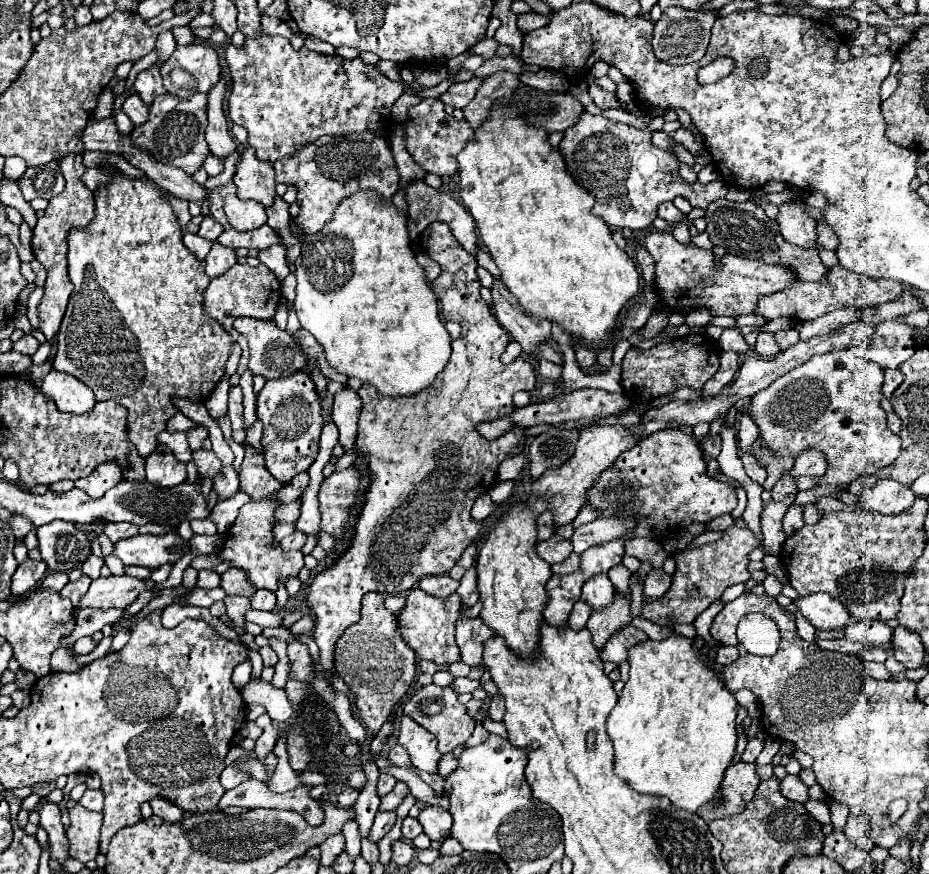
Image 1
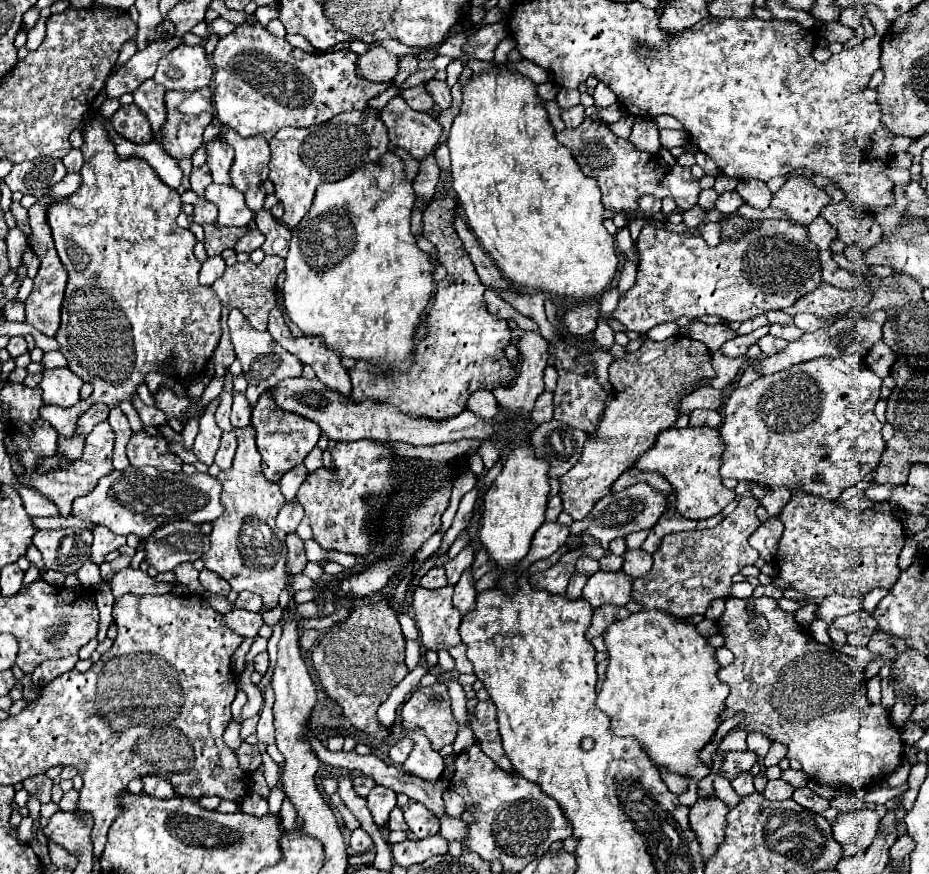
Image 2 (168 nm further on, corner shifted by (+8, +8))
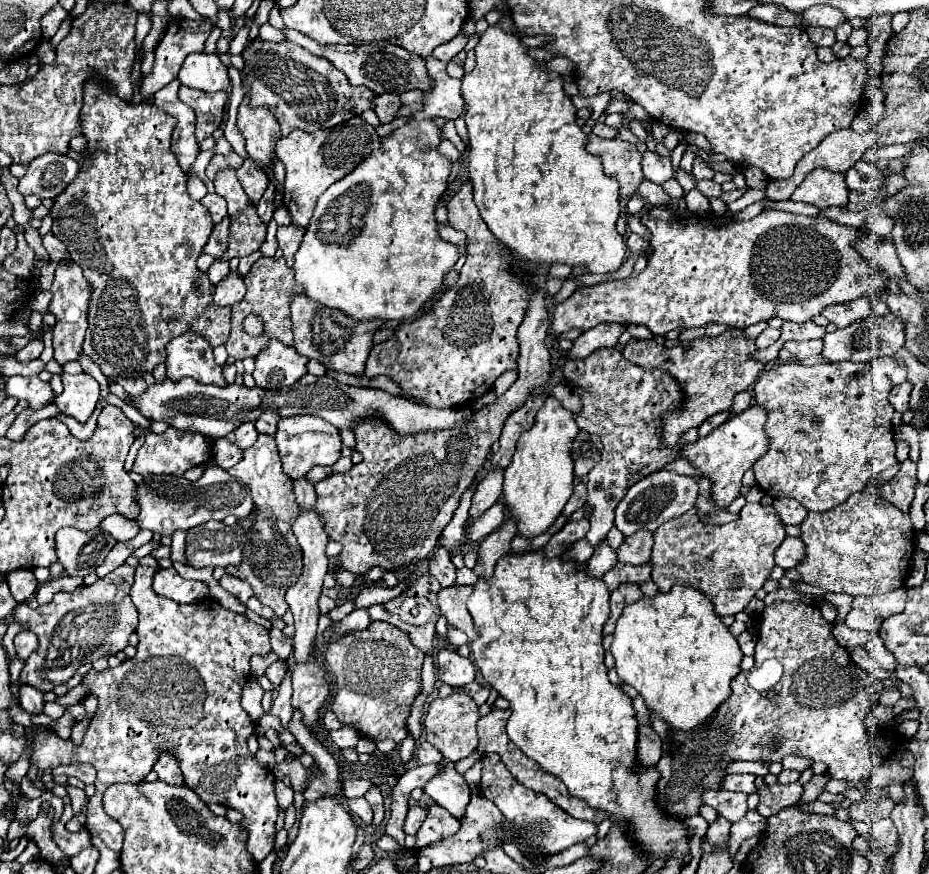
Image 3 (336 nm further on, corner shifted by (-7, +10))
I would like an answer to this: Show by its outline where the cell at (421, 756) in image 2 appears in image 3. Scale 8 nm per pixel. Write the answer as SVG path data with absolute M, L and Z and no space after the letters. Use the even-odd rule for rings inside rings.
M449 760L437 762L439 772L425 784L425 792L445 810L449 810L457 820L463 818L465 806L469 804L469 786L461 774L457 774L455 764Z

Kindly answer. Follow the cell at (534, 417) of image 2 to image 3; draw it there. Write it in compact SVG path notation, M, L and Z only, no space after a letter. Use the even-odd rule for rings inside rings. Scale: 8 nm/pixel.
M553 396L545 400L535 416L535 426L527 430L511 458L509 468L505 470L503 498L509 508L511 518L515 520L517 534L523 538L535 538L547 532L555 518L559 518L563 506L573 492L573 458L571 458L571 440L577 436L579 428L573 420L573 414L561 406Z

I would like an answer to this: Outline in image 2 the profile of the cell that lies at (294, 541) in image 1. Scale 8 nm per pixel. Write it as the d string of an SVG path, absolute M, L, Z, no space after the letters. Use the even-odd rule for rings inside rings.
M286 502L286 504L280 508L280 514L278 514L278 518L276 518L276 526L278 526L282 532L290 534L290 532L296 530L296 526L300 524L302 518L304 518L304 508L302 508L302 504L298 504L298 502Z

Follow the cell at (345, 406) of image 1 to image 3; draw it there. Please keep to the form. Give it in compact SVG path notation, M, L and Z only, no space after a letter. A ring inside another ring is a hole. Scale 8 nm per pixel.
M295 294L291 298L291 322L293 322L291 326L293 344L299 354L321 362L327 370L351 376L361 376L365 372L365 360L373 346L373 334L383 324L381 320L369 320L369 322L351 320L343 312L307 300L305 294Z

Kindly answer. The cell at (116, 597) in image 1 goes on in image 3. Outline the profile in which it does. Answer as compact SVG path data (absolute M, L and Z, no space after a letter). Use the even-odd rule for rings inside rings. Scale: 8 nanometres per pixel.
M175 568L159 570L153 580L153 590L165 598L171 598L181 604L193 604L209 596L209 588L205 582L197 580L185 580L181 578Z

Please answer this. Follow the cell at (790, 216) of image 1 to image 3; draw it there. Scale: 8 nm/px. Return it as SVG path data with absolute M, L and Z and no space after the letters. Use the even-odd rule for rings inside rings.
M825 168L813 170L803 184L791 194L791 200L805 202L817 208L829 206L847 206L849 188L845 184L845 176L839 172L829 172Z

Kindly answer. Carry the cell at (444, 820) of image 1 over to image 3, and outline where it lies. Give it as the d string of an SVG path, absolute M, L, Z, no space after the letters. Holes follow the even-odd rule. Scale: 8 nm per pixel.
M433 804L427 808L427 818L417 832L415 848L421 848L427 844L433 844L435 840L453 836L459 830L459 826L461 826L461 822L455 820L455 816L451 816L449 812L443 812L443 808Z

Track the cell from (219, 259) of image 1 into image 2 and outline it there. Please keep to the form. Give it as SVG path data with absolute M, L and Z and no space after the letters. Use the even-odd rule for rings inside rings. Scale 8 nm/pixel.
M212 256L208 258L204 264L202 264L202 270L200 270L200 284L202 286L212 286L214 280L218 280L222 274L224 274L224 260L220 256Z

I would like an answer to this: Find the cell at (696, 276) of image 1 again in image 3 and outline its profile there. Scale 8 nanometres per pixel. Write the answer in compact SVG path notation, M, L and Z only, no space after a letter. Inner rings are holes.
M763 210L751 220L731 224L713 224L711 214L693 216L681 222L661 222L649 218L649 214L643 214L641 222L651 230L649 244L653 246L653 254L647 258L645 270L635 278L609 280L595 286L577 288L571 298L555 308L555 334L563 334L573 328L585 332L603 322L617 322L625 326L643 324L659 336L665 336L679 326L699 328L707 322L729 324L733 328L745 328L773 316L781 320L807 322L829 304L875 296L885 288L885 278L879 272L871 274L869 262L851 246L859 234L857 228L841 226L825 218Z

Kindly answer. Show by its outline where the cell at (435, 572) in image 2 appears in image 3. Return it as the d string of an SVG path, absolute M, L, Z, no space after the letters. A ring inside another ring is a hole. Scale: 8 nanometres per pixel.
M440 547L435 552L435 558L429 562L429 572L439 580L439 584L443 588L449 588L449 586L455 584L457 568L453 566L451 556L449 556L449 552L444 547Z

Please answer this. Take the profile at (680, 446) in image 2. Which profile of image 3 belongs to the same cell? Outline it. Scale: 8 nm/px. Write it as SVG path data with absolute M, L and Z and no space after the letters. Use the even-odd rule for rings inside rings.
M749 406L741 414L731 416L725 424L715 428L709 436L699 438L693 444L683 444L679 456L689 460L701 476L711 480L711 502L717 508L727 508L739 494L741 494L741 478L753 466L753 462L765 454L767 450L767 436L763 432L767 420L767 412L761 406Z

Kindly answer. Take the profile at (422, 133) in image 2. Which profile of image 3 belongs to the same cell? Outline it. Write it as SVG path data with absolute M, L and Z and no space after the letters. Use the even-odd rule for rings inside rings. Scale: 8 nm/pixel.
M381 94L375 98L375 112L381 120L381 124L389 124L397 118L401 108L401 100L399 94Z

